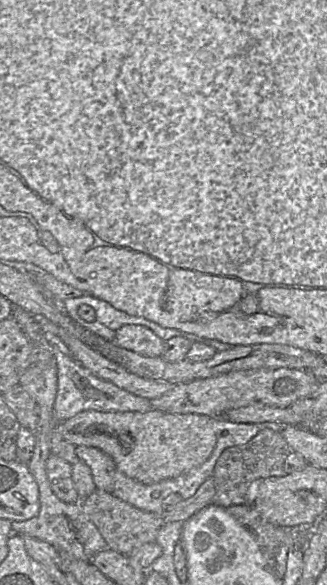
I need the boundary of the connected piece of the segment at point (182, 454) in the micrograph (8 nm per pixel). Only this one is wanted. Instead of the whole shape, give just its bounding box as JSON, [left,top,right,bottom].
[60,409,216,485]

